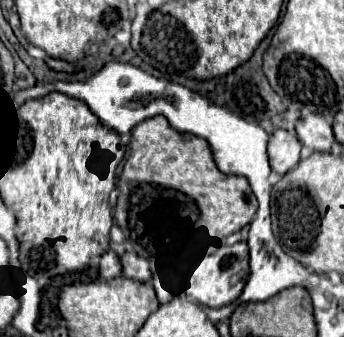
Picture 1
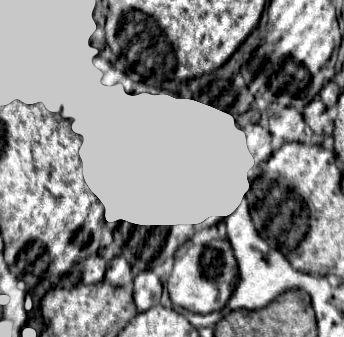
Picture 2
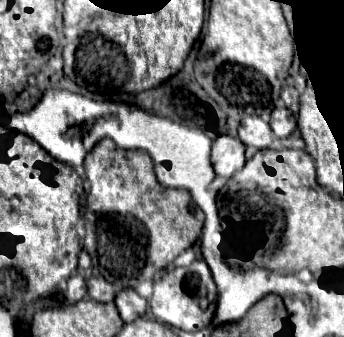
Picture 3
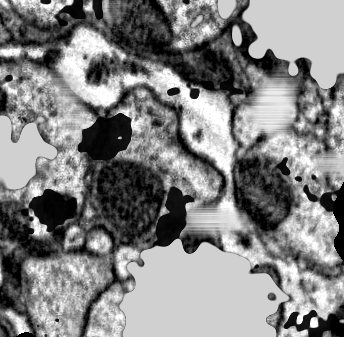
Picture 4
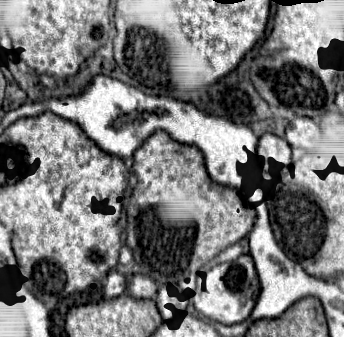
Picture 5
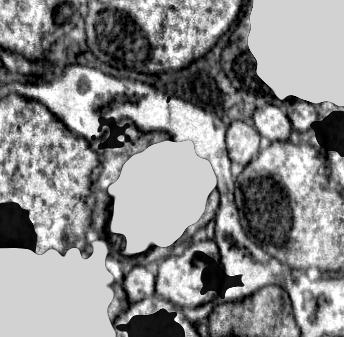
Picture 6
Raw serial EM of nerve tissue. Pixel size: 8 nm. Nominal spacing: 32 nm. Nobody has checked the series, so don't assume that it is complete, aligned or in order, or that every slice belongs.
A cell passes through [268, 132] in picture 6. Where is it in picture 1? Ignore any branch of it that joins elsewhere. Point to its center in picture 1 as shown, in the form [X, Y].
[314, 131]

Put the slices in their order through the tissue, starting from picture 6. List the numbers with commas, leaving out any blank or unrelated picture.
6, 1, 3, 5, 2, 4

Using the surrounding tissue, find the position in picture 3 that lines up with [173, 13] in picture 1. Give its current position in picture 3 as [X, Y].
[106, 32]

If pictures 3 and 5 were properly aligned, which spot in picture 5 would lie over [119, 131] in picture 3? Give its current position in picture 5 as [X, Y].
[175, 127]

